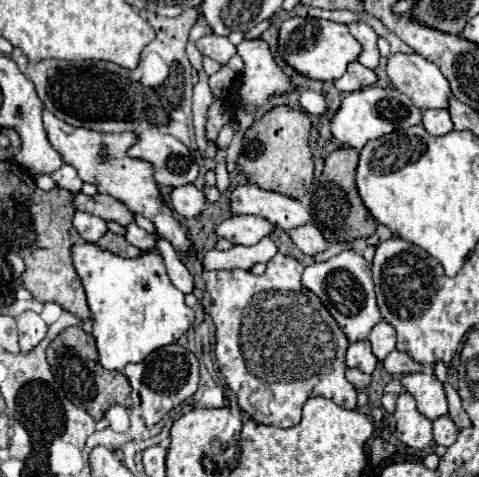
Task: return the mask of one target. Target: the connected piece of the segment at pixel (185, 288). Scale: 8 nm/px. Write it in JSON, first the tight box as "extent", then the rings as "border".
{"extent":[168,267,194,293],"border":[[[170,267],[168,277],[182,293],[190,293],[194,287],[194,279],[186,267]]]}

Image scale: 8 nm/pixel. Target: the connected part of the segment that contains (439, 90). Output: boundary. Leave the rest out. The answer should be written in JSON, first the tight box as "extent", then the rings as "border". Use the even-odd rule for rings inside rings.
{"extent":[386,53,450,111],"border":[[[394,53],[388,57],[386,73],[394,87],[408,95],[422,111],[446,109],[450,85],[440,69],[416,53]]]}

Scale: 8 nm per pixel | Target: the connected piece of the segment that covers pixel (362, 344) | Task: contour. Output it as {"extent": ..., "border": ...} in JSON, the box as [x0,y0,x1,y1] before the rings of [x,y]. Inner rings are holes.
{"extent":[346,341,378,375],"border":[[[358,341],[358,343],[348,345],[346,367],[354,367],[354,369],[360,369],[362,373],[370,375],[374,371],[376,363],[378,363],[378,359],[372,355],[368,341]]]}

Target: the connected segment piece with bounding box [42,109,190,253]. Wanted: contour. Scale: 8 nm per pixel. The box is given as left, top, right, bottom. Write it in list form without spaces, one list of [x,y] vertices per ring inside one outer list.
[[[44,109],[42,117],[44,117],[44,127],[46,127],[46,133],[48,133],[48,141],[64,157],[64,161],[78,171],[82,181],[94,183],[98,187],[98,193],[108,193],[114,199],[122,201],[132,213],[140,213],[146,219],[150,219],[154,223],[156,231],[162,237],[166,237],[182,253],[190,251],[190,247],[188,247],[190,241],[186,237],[186,231],[180,227],[178,219],[174,217],[174,211],[160,197],[158,185],[154,183],[154,177],[152,177],[152,173],[154,173],[152,165],[146,163],[146,161],[140,161],[140,159],[130,159],[126,155],[128,147],[136,141],[134,133],[106,135],[106,133],[96,133],[96,131],[72,127],[68,123],[56,119],[48,109]]]

